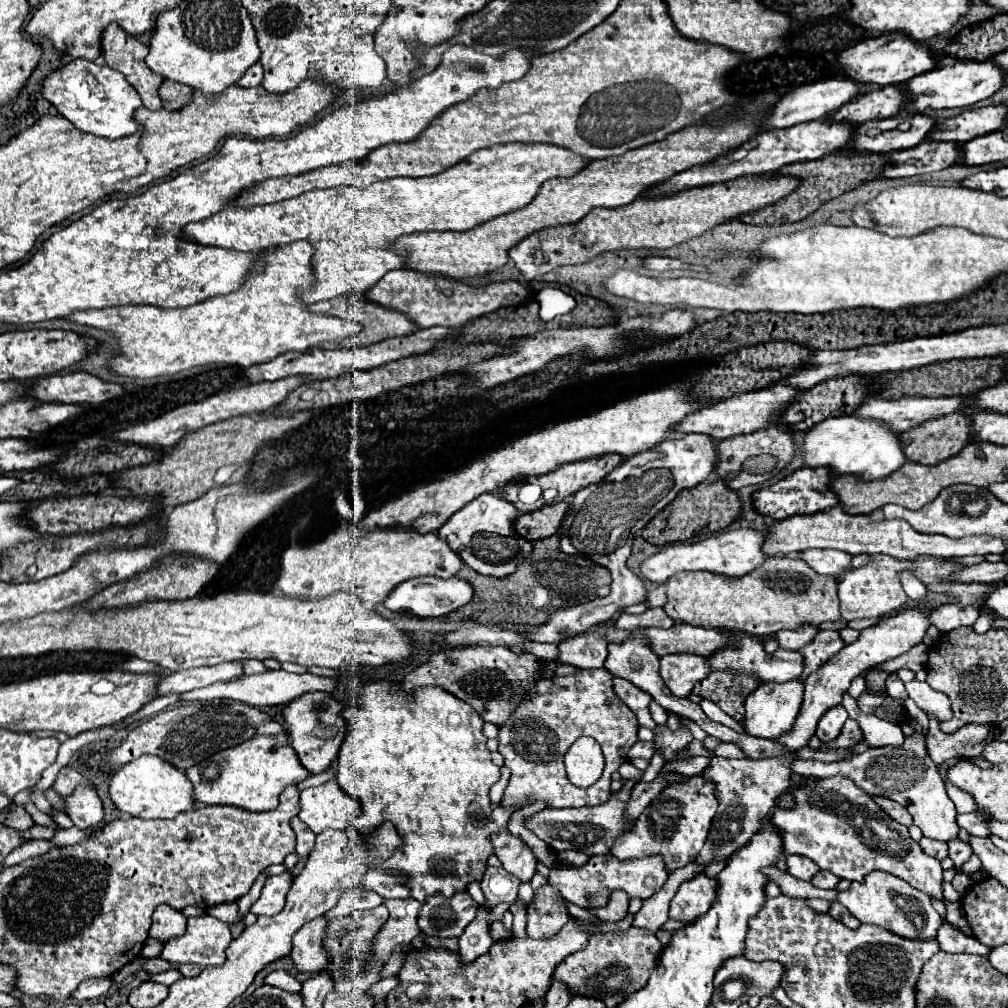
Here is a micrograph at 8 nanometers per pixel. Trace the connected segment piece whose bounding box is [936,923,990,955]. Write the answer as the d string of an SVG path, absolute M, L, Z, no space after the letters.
M942 923L942 927L938 929L938 943L940 949L946 953L976 953L976 955L988 955L990 947L982 945L980 941L976 941L974 937L968 937L960 931L956 931L954 927Z

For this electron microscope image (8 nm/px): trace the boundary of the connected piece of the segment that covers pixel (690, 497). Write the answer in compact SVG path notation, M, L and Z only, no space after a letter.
M722 479L714 483L700 483L692 489L684 489L682 493L678 493L678 497L644 527L642 537L652 545L664 547L686 541L704 527L710 527L712 531L722 531L730 523L734 523L740 515L742 515L740 495L732 489L726 489L726 483Z

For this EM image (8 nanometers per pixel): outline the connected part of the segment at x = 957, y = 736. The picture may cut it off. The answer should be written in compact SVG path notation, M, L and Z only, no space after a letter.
M932 715L929 718L928 733L926 733L926 745L928 745L928 753L932 753L932 759L936 765L952 759L952 757L976 757L982 753L982 749L986 747L986 743L990 743L994 739L994 729L996 725L992 723L972 723L966 725L958 731L954 731L952 735L946 735L940 731L938 722Z

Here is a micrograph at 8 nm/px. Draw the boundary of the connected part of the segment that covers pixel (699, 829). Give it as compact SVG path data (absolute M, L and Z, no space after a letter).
M694 775L694 777L686 777L684 781L670 783L642 811L642 815L636 821L638 825L634 833L618 837L610 853L618 859L664 855L668 871L674 871L678 867L692 863L708 837L708 829L712 825L712 819L718 807L718 799L714 793L716 793L714 781L706 779L704 775Z

